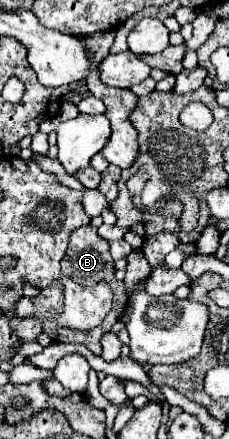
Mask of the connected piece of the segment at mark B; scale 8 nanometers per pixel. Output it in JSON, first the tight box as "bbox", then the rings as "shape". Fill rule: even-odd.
{"bbox":[62,225,128,355],"shape":[[[82,225],[82,227],[78,227],[78,229],[72,233],[68,251],[66,251],[64,259],[62,259],[62,273],[68,275],[74,283],[78,283],[78,285],[82,285],[82,287],[92,287],[92,285],[96,285],[96,283],[104,281],[104,283],[108,283],[108,285],[112,287],[112,291],[114,291],[114,303],[112,303],[110,315],[102,321],[102,325],[98,325],[98,329],[86,333],[86,335],[88,335],[86,347],[88,347],[94,355],[102,355],[100,337],[102,337],[104,333],[108,333],[116,321],[120,321],[120,315],[124,313],[126,303],[128,303],[128,293],[126,293],[126,283],[124,283],[124,281],[118,281],[118,279],[114,277],[114,259],[112,259],[110,251],[108,251],[108,241],[98,235],[96,227],[92,227],[92,225]]]}

